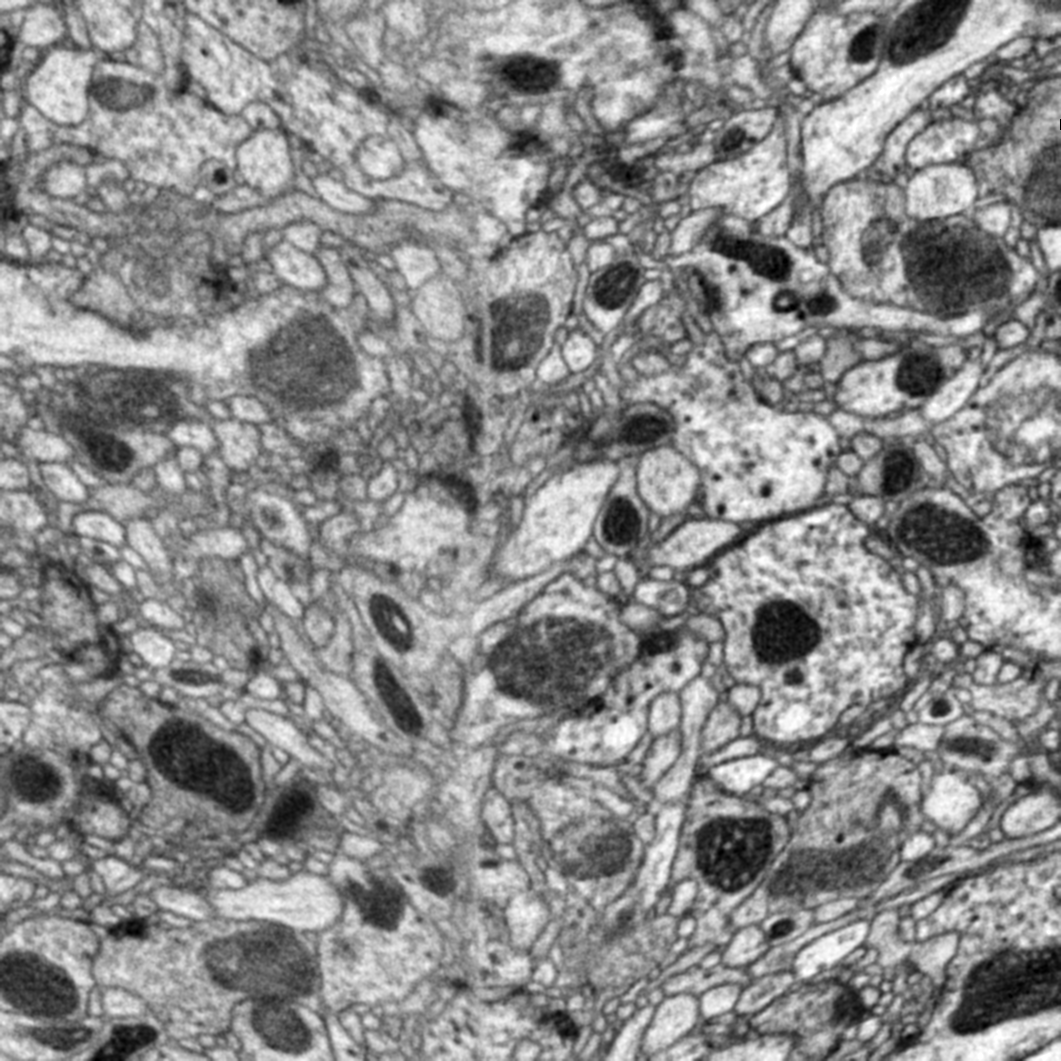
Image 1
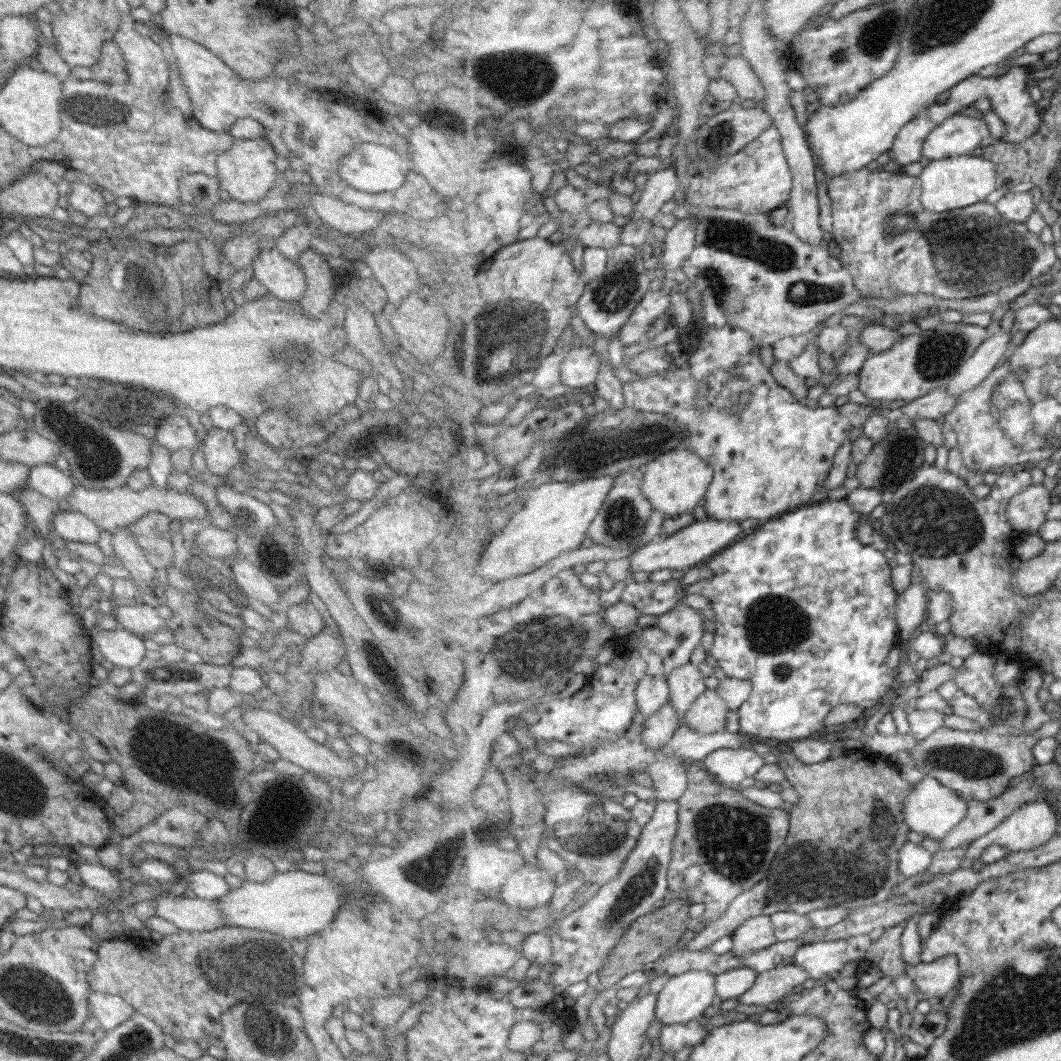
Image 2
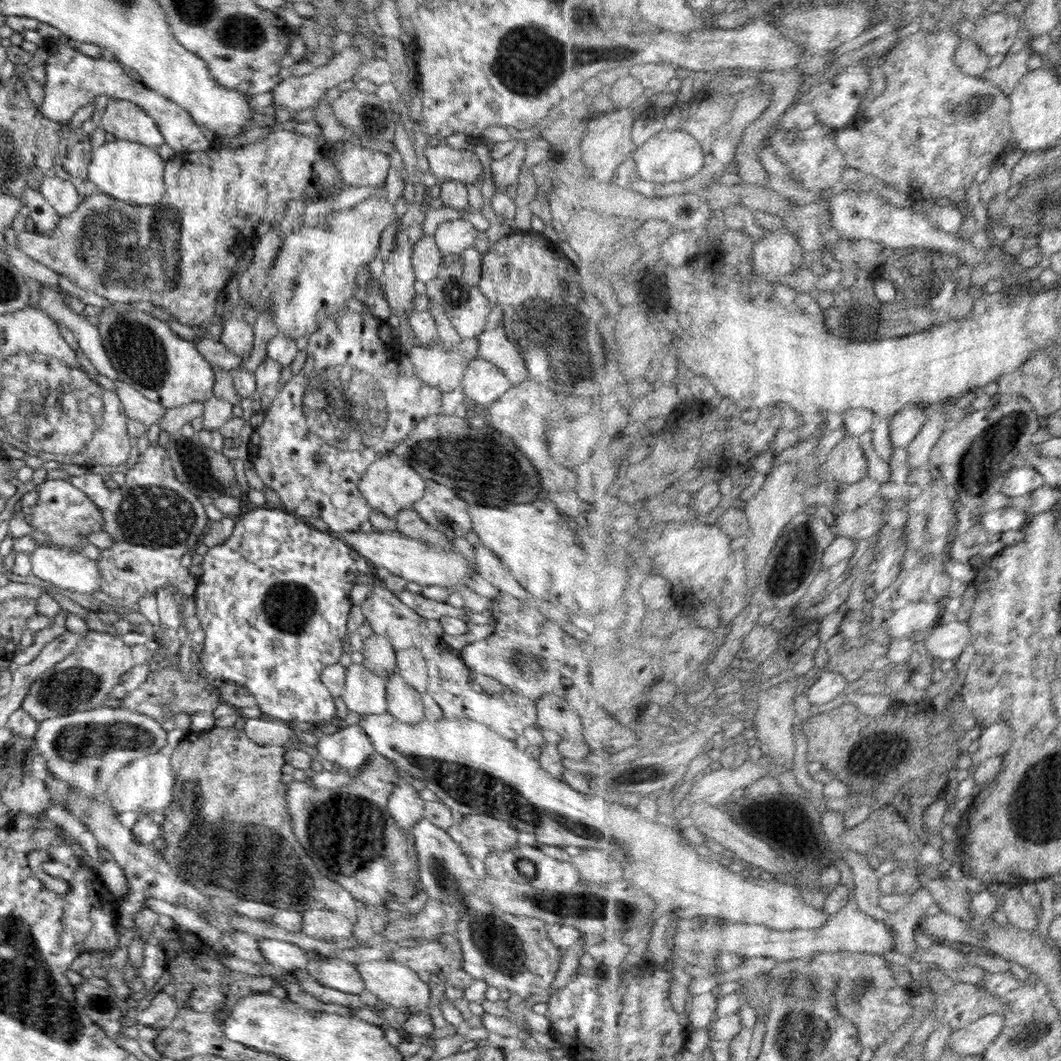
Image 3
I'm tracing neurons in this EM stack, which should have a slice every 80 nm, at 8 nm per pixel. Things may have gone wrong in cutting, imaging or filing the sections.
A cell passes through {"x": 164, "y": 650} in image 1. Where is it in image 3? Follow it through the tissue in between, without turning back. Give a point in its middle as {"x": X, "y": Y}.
{"x": 948, "y": 641}

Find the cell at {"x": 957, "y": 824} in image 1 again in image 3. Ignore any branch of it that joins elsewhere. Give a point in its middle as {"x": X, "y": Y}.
{"x": 143, "y": 785}

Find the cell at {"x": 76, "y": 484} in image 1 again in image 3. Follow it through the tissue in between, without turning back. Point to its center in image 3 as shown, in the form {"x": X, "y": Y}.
{"x": 1019, "y": 483}

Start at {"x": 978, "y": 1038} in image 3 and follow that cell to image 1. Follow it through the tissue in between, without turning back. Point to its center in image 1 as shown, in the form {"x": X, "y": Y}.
{"x": 116, "y": 1003}

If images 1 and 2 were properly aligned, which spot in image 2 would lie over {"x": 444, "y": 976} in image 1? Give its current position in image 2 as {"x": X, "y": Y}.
{"x": 431, "y": 971}

